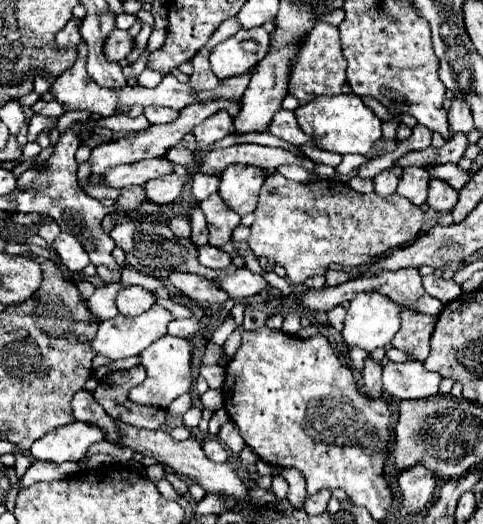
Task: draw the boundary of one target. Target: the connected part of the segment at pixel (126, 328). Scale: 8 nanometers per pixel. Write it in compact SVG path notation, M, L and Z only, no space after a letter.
M154 304L150 310L146 310L140 316L114 316L110 320L104 320L98 324L98 332L92 340L92 348L96 354L106 356L108 360L118 360L118 358L128 358L140 354L144 348L148 348L152 342L162 338L166 334L166 326L172 320L172 314L164 310L160 304Z

